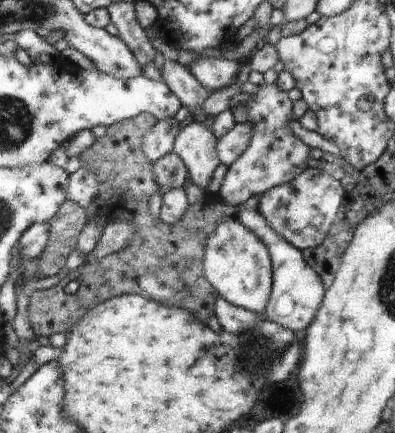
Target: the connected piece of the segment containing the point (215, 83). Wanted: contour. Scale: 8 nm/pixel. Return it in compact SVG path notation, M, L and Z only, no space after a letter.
M204 56L188 66L196 80L214 92L227 88L236 81L242 62Z

